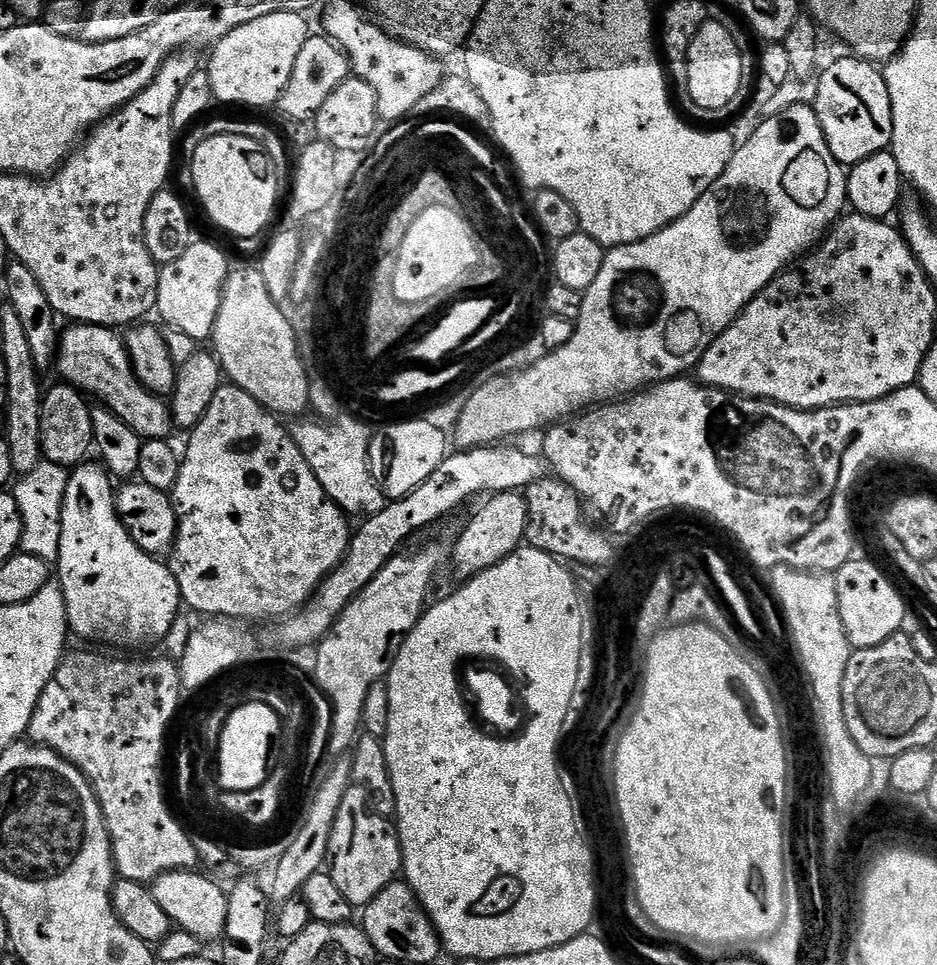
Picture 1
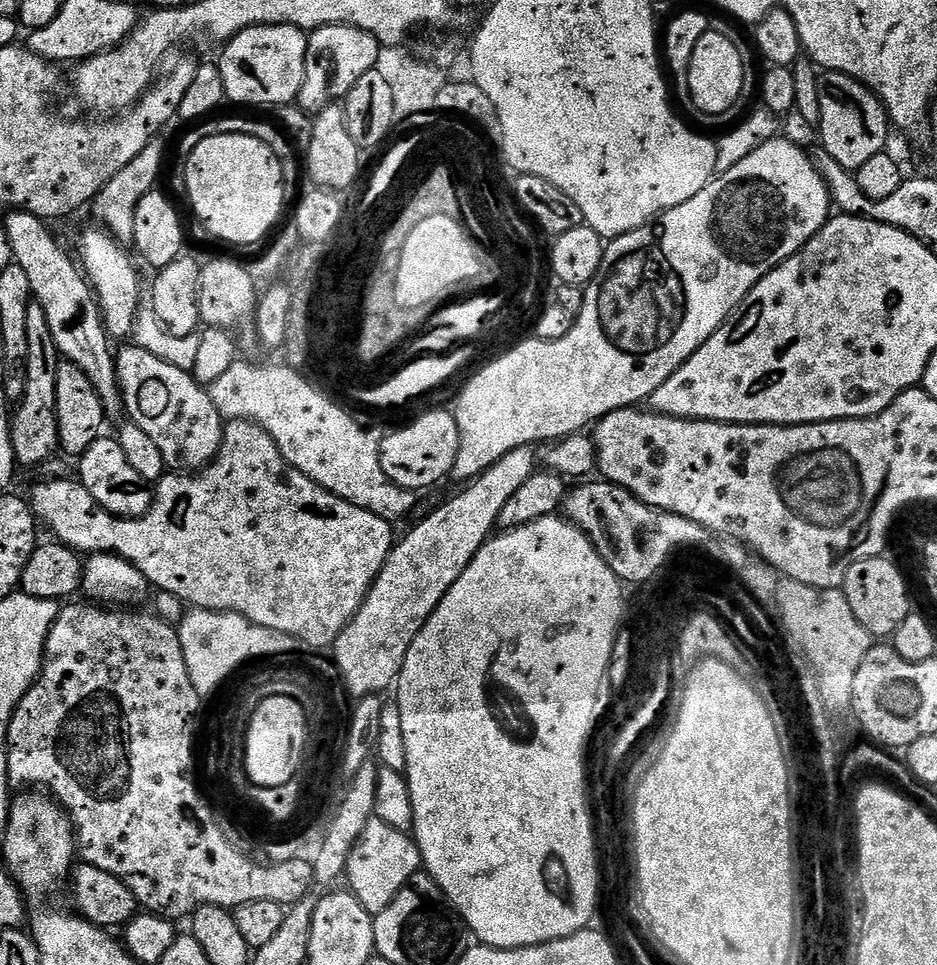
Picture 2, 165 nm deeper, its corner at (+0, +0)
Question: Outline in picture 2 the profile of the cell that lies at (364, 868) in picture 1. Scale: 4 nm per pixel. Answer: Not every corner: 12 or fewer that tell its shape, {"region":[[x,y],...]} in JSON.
{"region":[[373,818],[347,887],[374,918],[421,871],[409,833]]}

